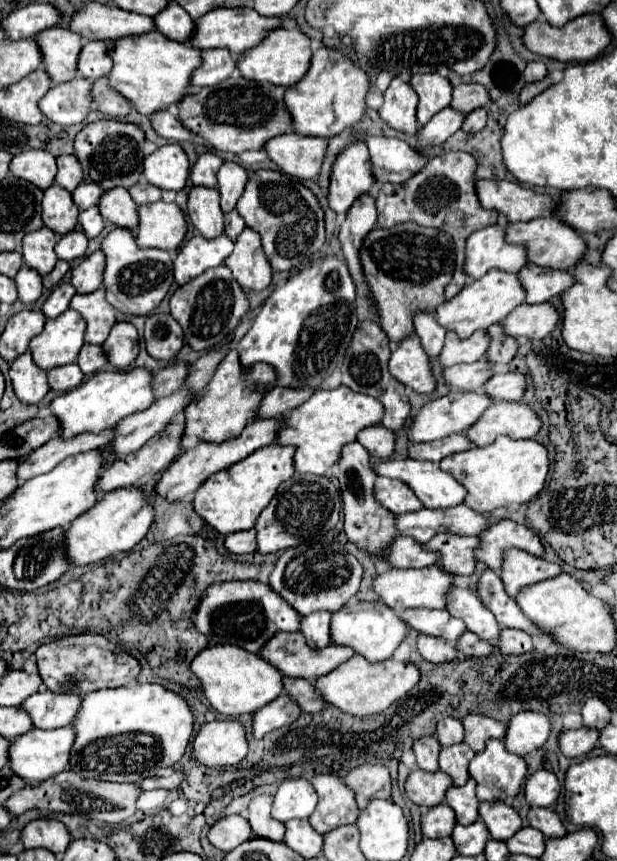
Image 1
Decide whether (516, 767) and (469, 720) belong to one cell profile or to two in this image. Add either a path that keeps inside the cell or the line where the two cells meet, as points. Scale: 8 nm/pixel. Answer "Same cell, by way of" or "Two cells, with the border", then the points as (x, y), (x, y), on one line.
Two cells, with the border (476, 752), (482, 752), (485, 749), (485, 742), (488, 739), (496, 738), (499, 740), (503, 740)

